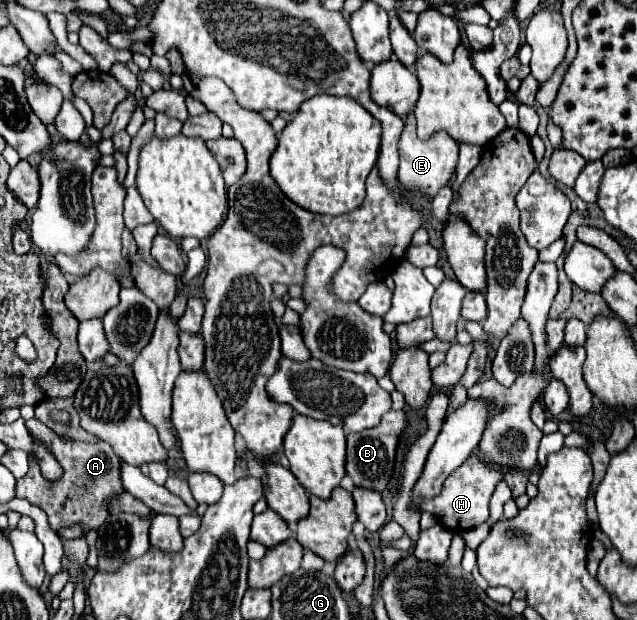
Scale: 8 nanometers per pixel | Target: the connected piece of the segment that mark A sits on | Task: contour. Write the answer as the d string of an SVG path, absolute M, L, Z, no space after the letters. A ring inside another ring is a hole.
M35 418L27 420L27 430L31 430L31 436L37 442L43 442L49 446L49 450L55 454L55 458L63 468L63 476L57 482L47 482L47 478L43 478L39 470L39 462L35 462L35 458L29 458L27 476L17 480L17 496L27 498L31 504L39 506L47 514L49 526L53 532L59 534L59 530L69 526L79 526L83 530L83 534L75 540L61 538L65 558L69 560L71 566L81 568L85 566L85 560L89 556L89 544L85 538L87 532L99 530L99 526L109 518L111 500L125 492L121 484L121 460L115 456L111 446L103 440L99 440L97 444L67 440L57 436L53 430L49 430L45 424L41 424Z

